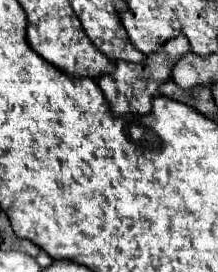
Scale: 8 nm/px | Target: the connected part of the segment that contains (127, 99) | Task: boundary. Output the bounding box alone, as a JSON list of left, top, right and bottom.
[99,34,191,114]

